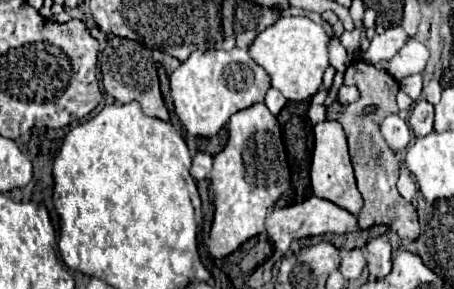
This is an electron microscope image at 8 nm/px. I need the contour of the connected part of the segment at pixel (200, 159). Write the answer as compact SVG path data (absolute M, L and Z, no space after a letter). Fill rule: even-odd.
M196 152L192 156L192 166L190 166L190 174L194 180L204 180L212 170L212 156L204 154L204 152Z

